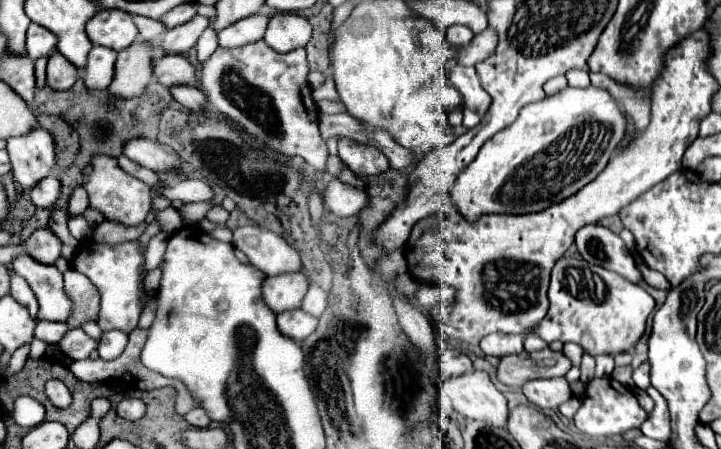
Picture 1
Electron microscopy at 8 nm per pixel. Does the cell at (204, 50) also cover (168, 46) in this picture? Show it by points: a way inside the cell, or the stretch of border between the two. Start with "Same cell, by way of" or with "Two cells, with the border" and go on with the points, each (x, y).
Two cells, with the border (196, 47), (197, 42), (201, 37), (201, 34), (203, 34), (203, 32), (210, 25)

